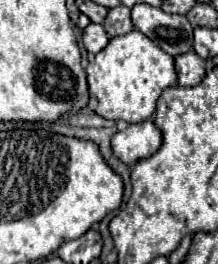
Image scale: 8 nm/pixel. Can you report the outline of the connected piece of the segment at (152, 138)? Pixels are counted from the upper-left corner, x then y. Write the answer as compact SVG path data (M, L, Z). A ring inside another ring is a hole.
M148 119L142 123L132 123L128 129L118 131L112 137L112 153L126 165L134 165L140 159L154 155L162 145L162 133Z

